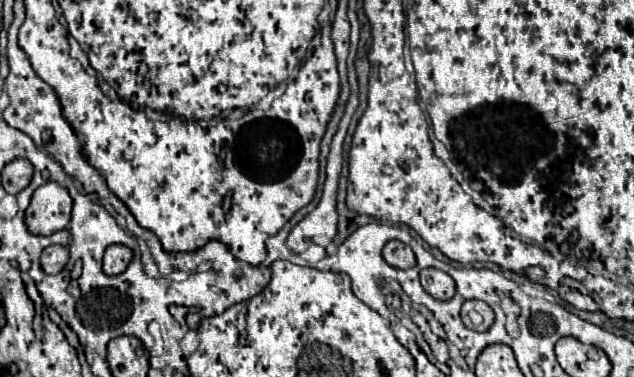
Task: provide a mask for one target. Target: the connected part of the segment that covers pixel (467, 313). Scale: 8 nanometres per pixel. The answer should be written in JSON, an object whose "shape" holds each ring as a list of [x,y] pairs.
{"shape":[[[476,299],[466,301],[460,309],[460,315],[462,315],[464,325],[474,331],[488,331],[494,321],[492,309],[484,301],[476,301]]]}

